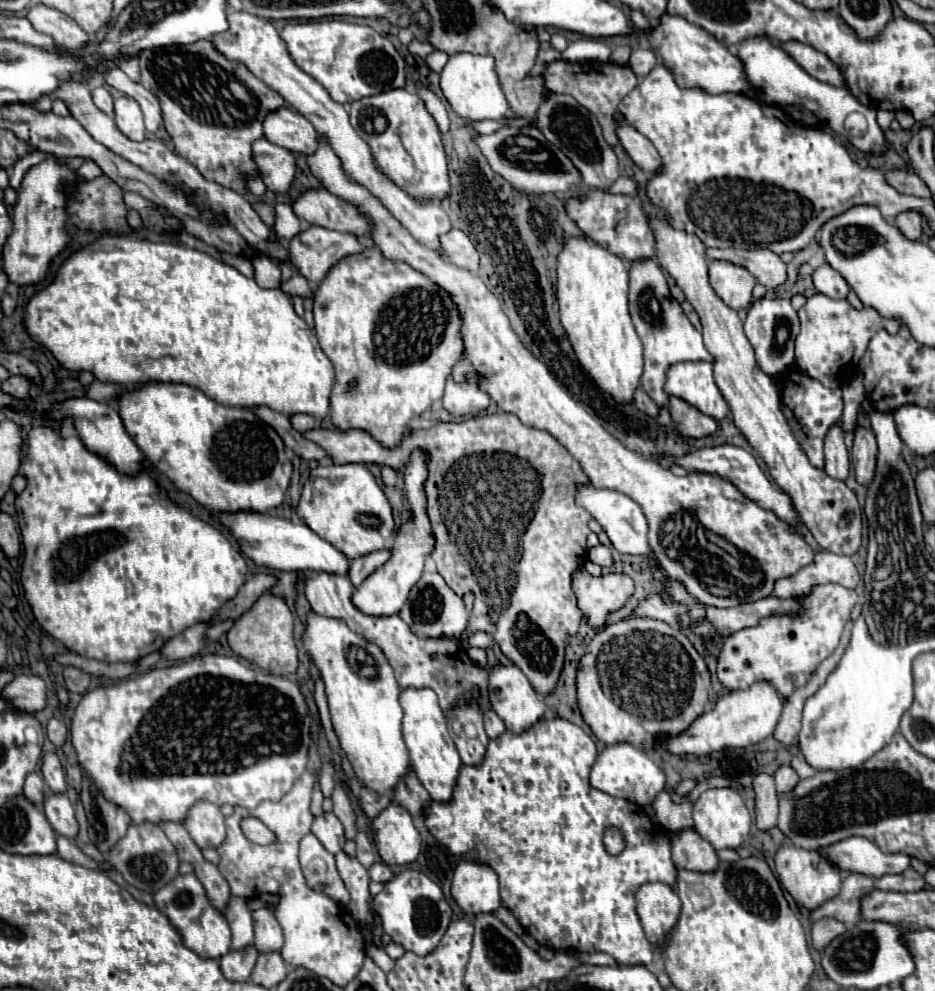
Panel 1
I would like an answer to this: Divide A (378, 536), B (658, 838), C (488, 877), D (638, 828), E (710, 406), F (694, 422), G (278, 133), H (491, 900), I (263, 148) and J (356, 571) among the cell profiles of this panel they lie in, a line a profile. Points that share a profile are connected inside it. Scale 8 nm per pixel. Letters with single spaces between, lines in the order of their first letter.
A
B D
C H
E
F
G
I
J

